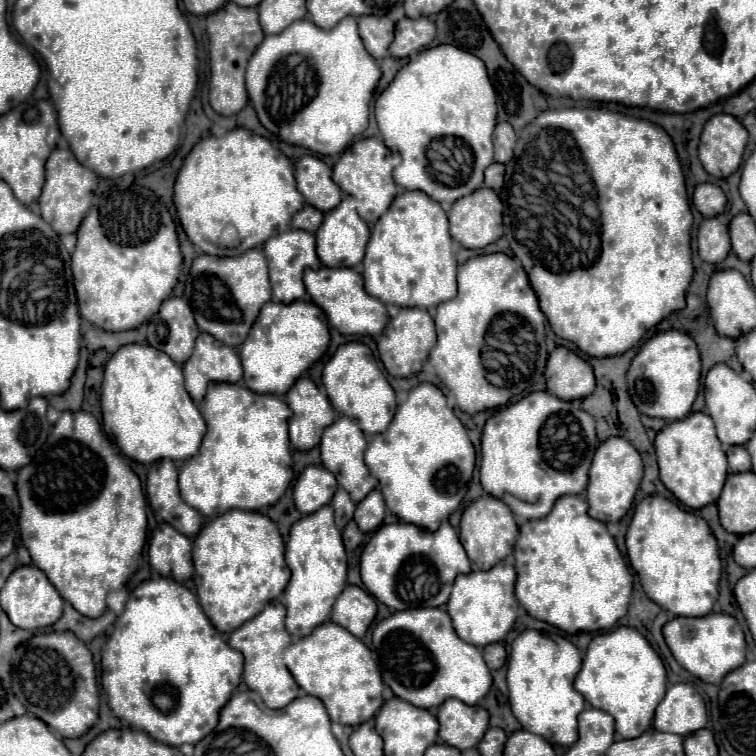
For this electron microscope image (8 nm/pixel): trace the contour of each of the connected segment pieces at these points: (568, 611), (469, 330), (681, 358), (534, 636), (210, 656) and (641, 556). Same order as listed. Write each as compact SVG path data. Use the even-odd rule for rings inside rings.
M562 496L560 500L556 500L552 512L546 518L524 522L514 544L514 558L518 574L518 602L530 616L564 630L566 635L608 630L628 610L628 602L632 596L632 576L628 572L628 566L606 526L588 516L588 502L582 496Z
M484 254L474 256L458 268L458 294L456 298L442 302L436 308L436 332L438 342L432 348L428 362L434 366L438 378L454 394L460 410L476 414L488 408L506 406L526 394L542 376L546 366L546 348L544 348L544 322L546 316L540 312L538 296L528 284L528 274L524 272L518 258L506 254Z
M678 330L648 338L628 368L628 392L636 408L652 418L680 420L690 414L700 386L700 354L696 342Z
M524 630L514 642L508 660L510 708L524 730L544 736L554 746L572 746L578 740L576 718L584 710L584 696L574 690L572 682L582 664L578 648L562 636Z
M152 578L152 580L146 580L142 582L140 586L136 586L132 592L130 592L130 598L124 606L124 612L118 616L116 620L116 626L114 626L114 632L110 636L110 640L106 642L106 646L102 648L102 688L108 698L108 704L112 708L112 712L126 720L132 728L138 728L138 730L144 730L148 732L154 740L158 742L164 742L168 746L182 746L182 744L196 744L198 740L202 740L208 732L212 732L218 724L218 712L220 708L228 702L230 694L234 692L234 688L238 686L240 678L242 678L242 664L244 664L244 658L240 652L232 650L222 638L220 634L216 632L216 628L212 628L210 620L204 616L196 596L182 584L178 584L176 580L172 578Z
M646 496L634 510L634 516L630 520L626 532L626 548L628 548L628 560L636 570L646 596L654 600L658 606L670 610L674 616L704 616L712 612L714 602L718 600L718 580L722 564L718 556L716 538L704 518L682 510L668 498Z

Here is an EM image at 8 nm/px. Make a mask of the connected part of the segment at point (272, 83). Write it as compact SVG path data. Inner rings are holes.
M346 16L332 30L320 30L308 20L292 22L284 32L264 38L264 44L252 54L246 72L246 90L250 102L258 114L258 120L266 130L280 136L288 144L306 146L318 154L340 154L348 148L354 136L362 134L368 126L368 112L374 88L380 80L380 68L376 60L366 52L356 18Z

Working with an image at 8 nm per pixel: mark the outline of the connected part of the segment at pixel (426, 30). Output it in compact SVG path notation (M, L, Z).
M404 18L396 24L390 54L394 58L404 58L410 52L416 52L428 46L434 40L434 36L436 36L436 26L430 18L420 18L420 20Z

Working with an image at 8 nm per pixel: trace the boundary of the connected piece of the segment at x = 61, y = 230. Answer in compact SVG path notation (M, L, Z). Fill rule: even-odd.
M56 148L46 160L46 184L42 188L42 196L38 200L42 218L54 228L56 234L72 234L80 226L80 220L88 212L92 204L92 192L98 186L98 174L86 166L82 166L72 150Z

